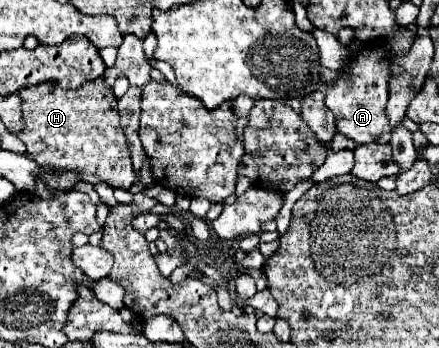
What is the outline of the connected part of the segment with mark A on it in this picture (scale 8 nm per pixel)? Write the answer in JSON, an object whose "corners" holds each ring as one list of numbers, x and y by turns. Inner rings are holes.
{"corners":[[397,29,395,35,389,37,389,43,381,47,365,47,361,53,353,55,345,67,343,79,339,79,333,87,325,91,325,105,333,111,337,131,345,137,363,143,389,143,389,120,385,111,387,105,387,81,391,75,391,61,395,53,407,51,411,47,411,39,415,33,407,29]]}

